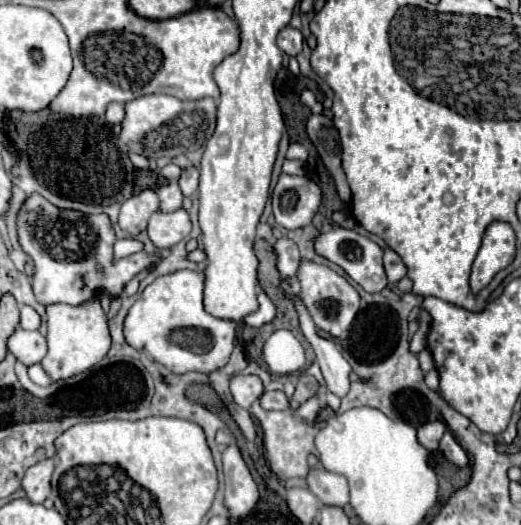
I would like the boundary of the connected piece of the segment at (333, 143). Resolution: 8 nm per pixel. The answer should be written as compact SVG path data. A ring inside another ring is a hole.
M312 114L306 122L306 132L308 132L312 144L316 146L322 162L326 164L328 172L332 174L332 178L336 182L338 196L344 202L350 202L350 188L348 188L348 182L346 182L346 174L342 170L342 160L340 160L342 146L340 146L336 126L324 114Z

